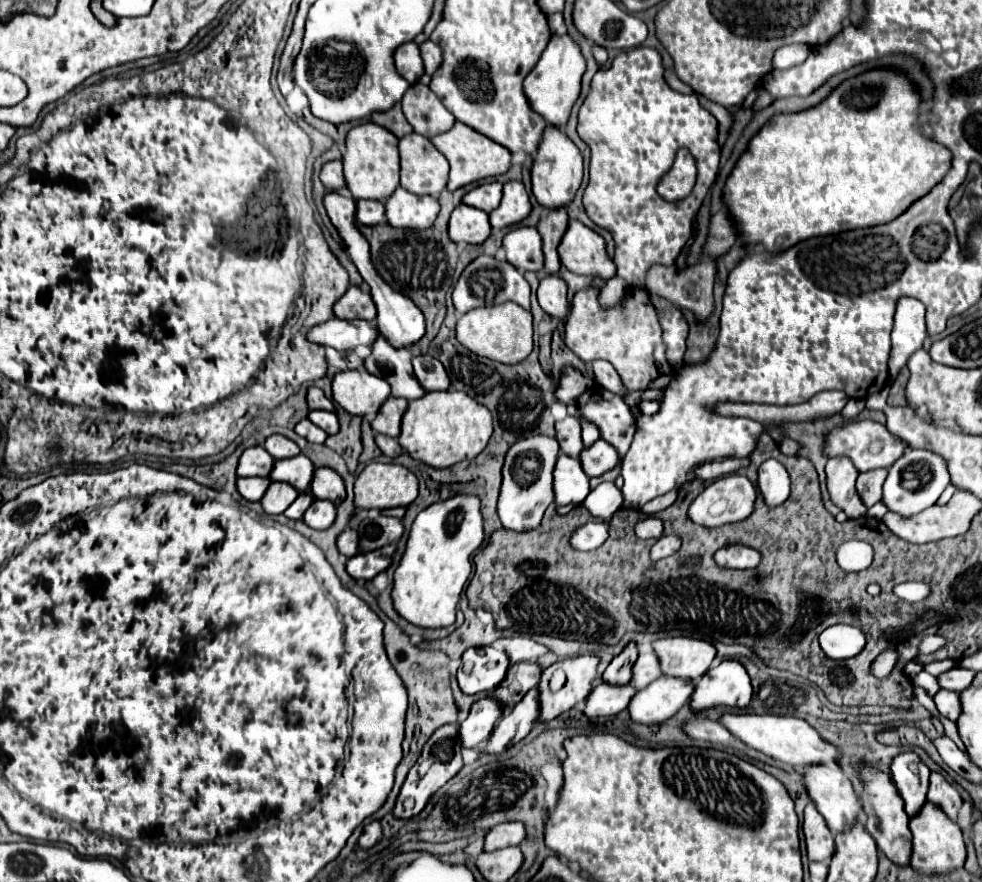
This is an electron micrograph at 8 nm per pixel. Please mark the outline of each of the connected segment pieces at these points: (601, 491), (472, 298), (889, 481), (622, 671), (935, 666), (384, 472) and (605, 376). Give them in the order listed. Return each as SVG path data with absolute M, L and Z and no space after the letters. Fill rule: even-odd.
M600 483L596 489L590 491L590 495L584 499L584 507L594 515L602 519L610 519L616 509L622 507L622 495L616 487L610 483Z
M480 255L472 263L468 263L468 267L462 271L452 293L452 301L458 315L464 315L476 307L486 307L486 305L496 305L506 301L516 301L522 307L530 309L530 285L524 279L524 275L508 261L496 261L490 255Z
M906 449L904 455L888 471L882 499L890 511L900 513L902 517L910 517L934 505L948 483L950 483L948 465L942 455L934 451L926 451L926 449Z
M630 643L618 657L612 659L612 663L608 665L608 669L604 671L604 681L616 687L624 687L630 683L632 679L632 663L636 661L636 645Z
M944 659L944 661L934 661L934 663L924 665L924 671L928 671L934 677L938 677L938 675L942 675L942 673L946 673L946 671L950 671L954 667L956 667L954 659Z
M368 463L354 483L354 503L366 509L410 505L418 497L418 479L398 463Z
M596 359L592 363L592 373L594 373L594 383L606 387L606 389L612 389L614 393L622 391L620 387L620 377L616 375L616 369L608 363L608 361L602 361L602 359Z

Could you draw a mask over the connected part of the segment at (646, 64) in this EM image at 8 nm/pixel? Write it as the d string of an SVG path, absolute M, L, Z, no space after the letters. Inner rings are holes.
M636 47L620 51L610 67L600 69L592 79L592 89L584 99L578 113L578 135L590 147L590 181L584 189L584 209L588 217L608 229L614 237L614 265L616 275L622 277L630 287L646 287L644 275L652 263L672 265L682 253L684 245L692 237L692 219L700 209L710 185L716 179L720 167L720 143L718 143L718 121L702 109L698 97L682 95L674 91L664 77L662 55L652 47ZM685 147L698 159L698 179L692 193L678 201L666 201L656 193L656 183L674 163L674 151Z

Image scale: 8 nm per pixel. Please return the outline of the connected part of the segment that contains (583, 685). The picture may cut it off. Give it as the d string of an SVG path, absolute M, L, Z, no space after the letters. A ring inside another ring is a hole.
M582 655L566 661L558 661L542 671L542 679L538 683L538 721L546 723L556 719L560 713L572 709L582 703L590 691L590 683L596 675L598 657ZM556 669L566 673L566 683L558 691L548 689L548 681Z

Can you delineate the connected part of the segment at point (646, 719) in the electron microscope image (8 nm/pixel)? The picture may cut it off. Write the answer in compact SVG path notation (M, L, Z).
M660 677L632 697L628 705L630 719L640 725L660 725L688 703L692 691L694 683L686 679Z

